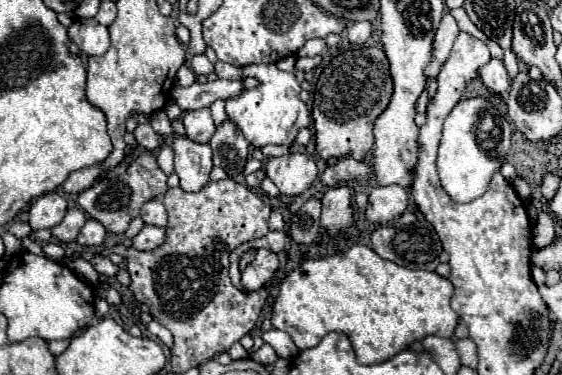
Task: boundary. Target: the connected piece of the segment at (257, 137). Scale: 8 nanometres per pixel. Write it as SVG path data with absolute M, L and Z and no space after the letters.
M250 64L244 66L244 76L254 76L260 86L252 90L242 90L236 98L226 100L226 114L230 122L234 122L246 140L262 148L266 144L280 144L280 146L290 146L298 134L300 128L310 126L310 112L306 104L298 98L300 94L300 84L294 78L294 74L280 70L276 64Z

